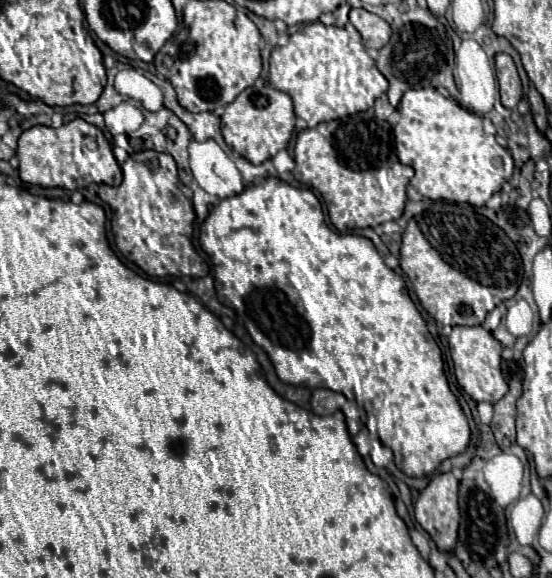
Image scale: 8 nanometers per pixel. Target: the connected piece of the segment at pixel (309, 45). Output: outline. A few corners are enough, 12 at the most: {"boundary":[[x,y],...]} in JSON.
{"boundary":[[311,22],[269,82],[309,128],[363,112],[387,80],[361,36]]}

